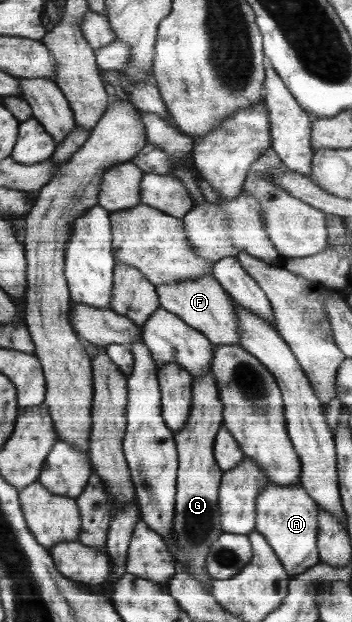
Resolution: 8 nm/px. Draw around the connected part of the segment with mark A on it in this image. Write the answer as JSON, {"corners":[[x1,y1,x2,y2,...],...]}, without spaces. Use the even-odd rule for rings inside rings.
{"corners":[[269,483,257,501,255,531,268,538,285,572,293,578,308,571,319,559,319,511,321,507,304,486]]}

